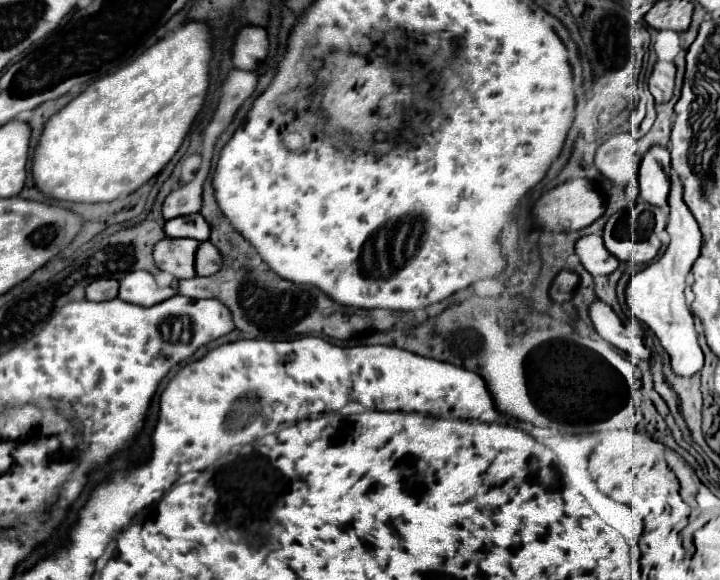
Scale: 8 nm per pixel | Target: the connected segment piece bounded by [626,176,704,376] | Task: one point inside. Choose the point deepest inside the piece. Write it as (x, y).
(656, 296)

